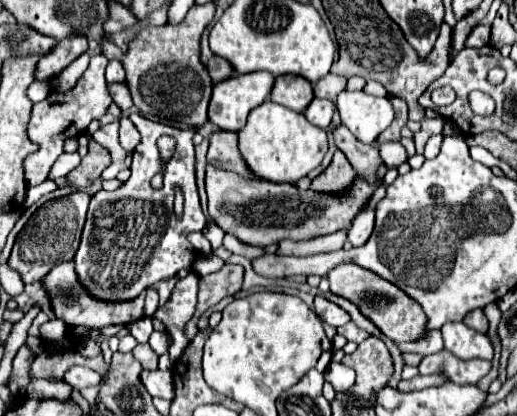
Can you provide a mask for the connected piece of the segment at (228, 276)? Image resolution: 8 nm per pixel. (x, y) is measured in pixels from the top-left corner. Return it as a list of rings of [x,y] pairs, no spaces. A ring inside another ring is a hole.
[[[223,265],[223,269],[199,277],[199,303],[193,319],[187,323],[187,337],[193,339],[197,329],[197,319],[213,305],[217,305],[227,295],[237,295],[243,281],[243,267],[241,265]]]

